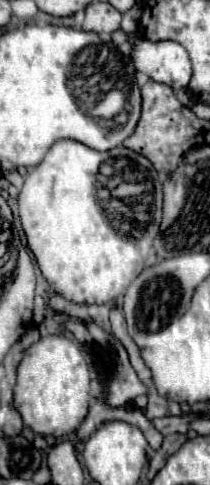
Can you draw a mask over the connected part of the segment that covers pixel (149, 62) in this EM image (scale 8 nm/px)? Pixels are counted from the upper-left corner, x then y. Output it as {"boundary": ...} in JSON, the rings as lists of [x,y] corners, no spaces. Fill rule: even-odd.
{"boundary":[[[129,34],[129,42],[133,44],[133,60],[139,72],[173,90],[189,86],[193,68],[187,50],[181,44],[171,40],[149,42],[137,34]]]}

